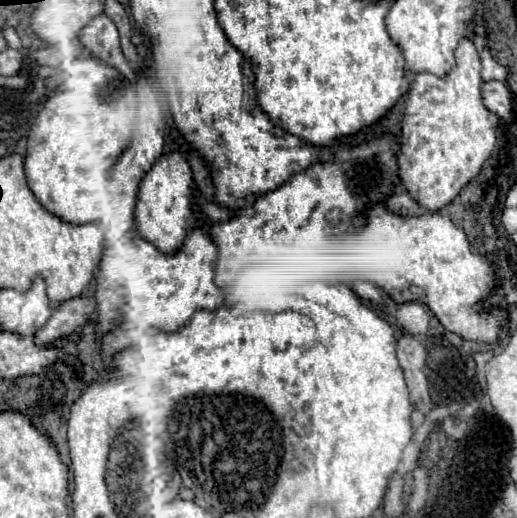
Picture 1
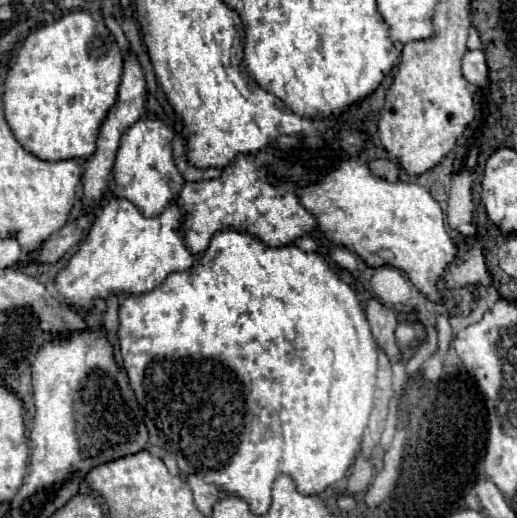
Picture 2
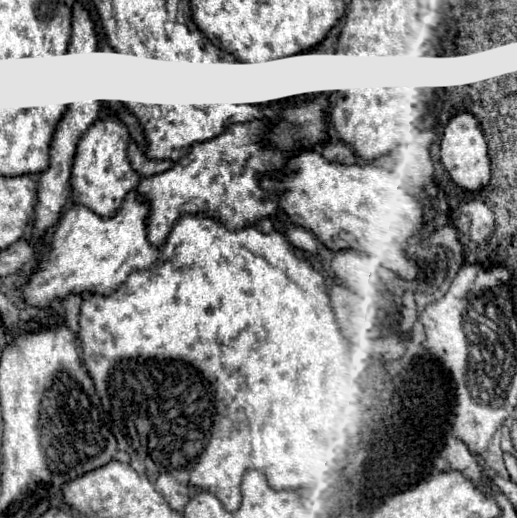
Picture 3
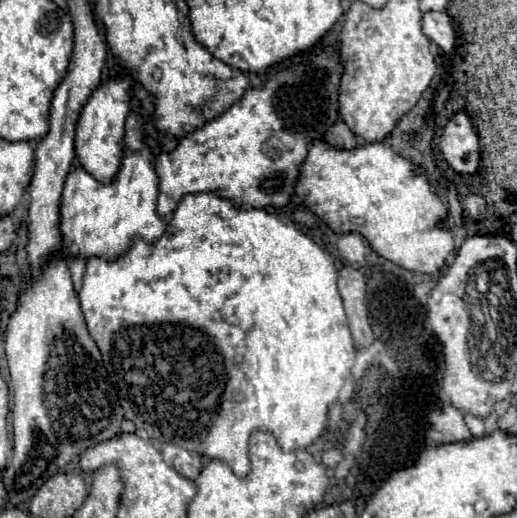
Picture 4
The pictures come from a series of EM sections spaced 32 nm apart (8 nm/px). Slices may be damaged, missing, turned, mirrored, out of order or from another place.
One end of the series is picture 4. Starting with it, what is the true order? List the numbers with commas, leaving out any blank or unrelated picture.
4, 1, 3, 2

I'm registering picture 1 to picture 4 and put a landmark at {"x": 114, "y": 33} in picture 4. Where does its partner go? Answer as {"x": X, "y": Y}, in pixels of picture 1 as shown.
{"x": 179, "y": 101}

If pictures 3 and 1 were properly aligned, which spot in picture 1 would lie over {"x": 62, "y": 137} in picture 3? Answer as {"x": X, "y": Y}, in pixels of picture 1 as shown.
{"x": 123, "y": 173}

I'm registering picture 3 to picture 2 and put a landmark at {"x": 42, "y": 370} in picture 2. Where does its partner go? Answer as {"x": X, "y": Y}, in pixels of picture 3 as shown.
{"x": 7, "y": 380}

